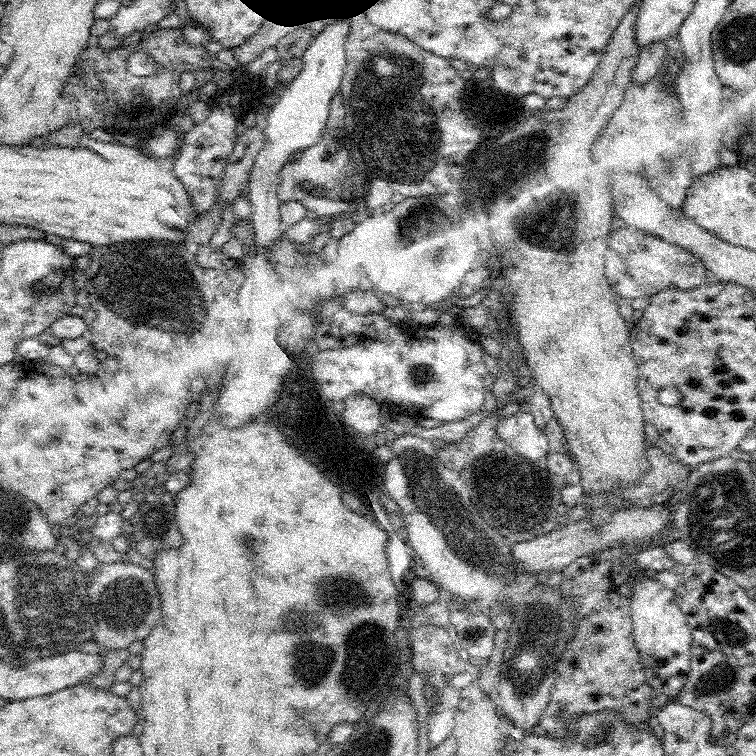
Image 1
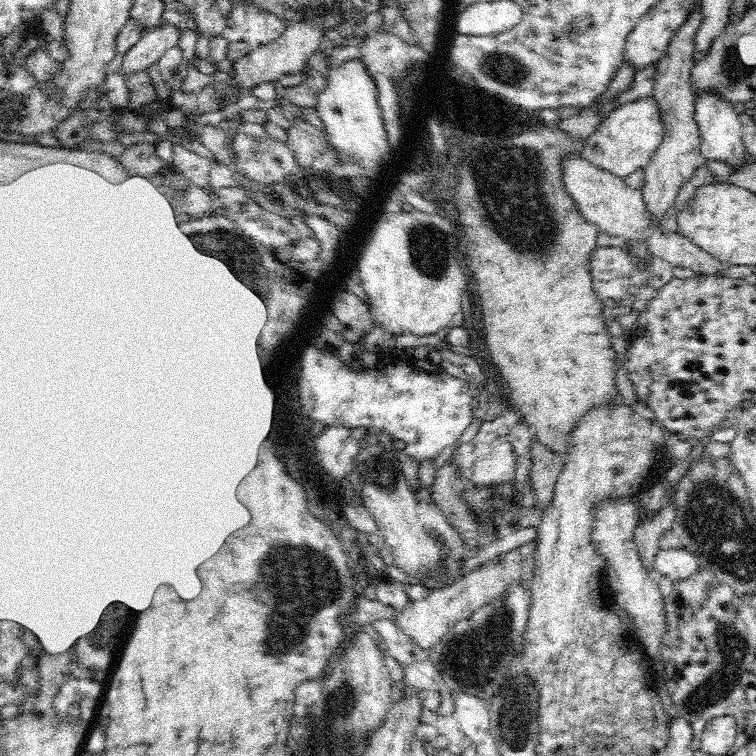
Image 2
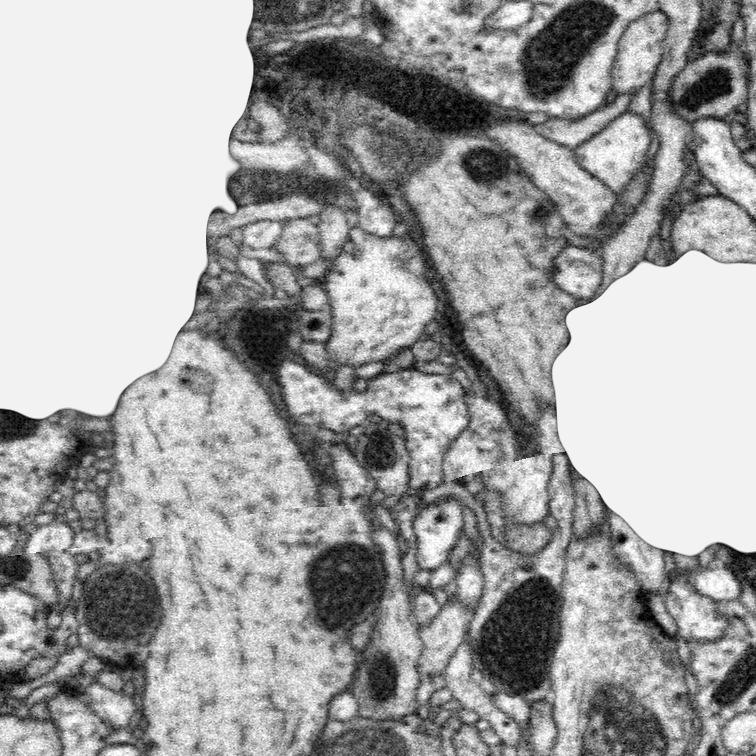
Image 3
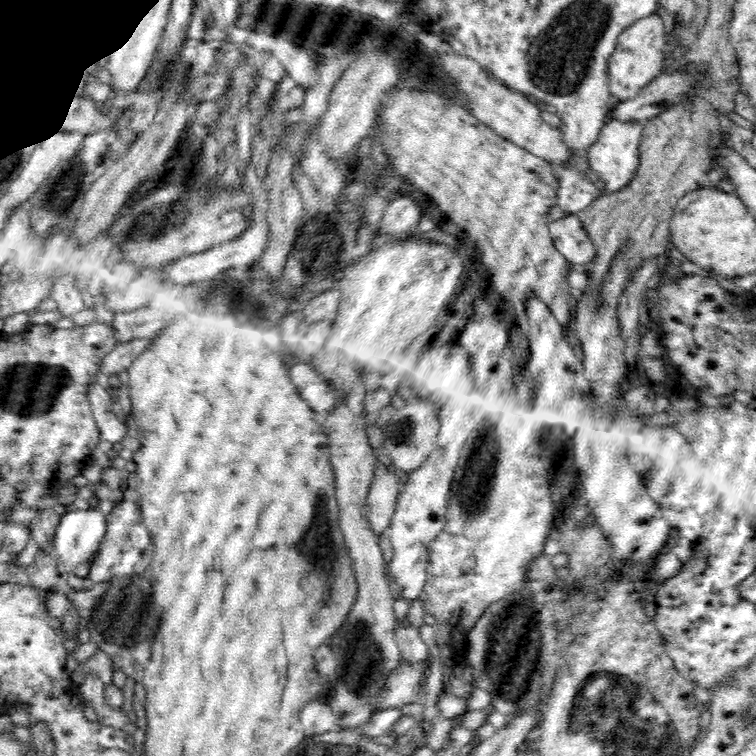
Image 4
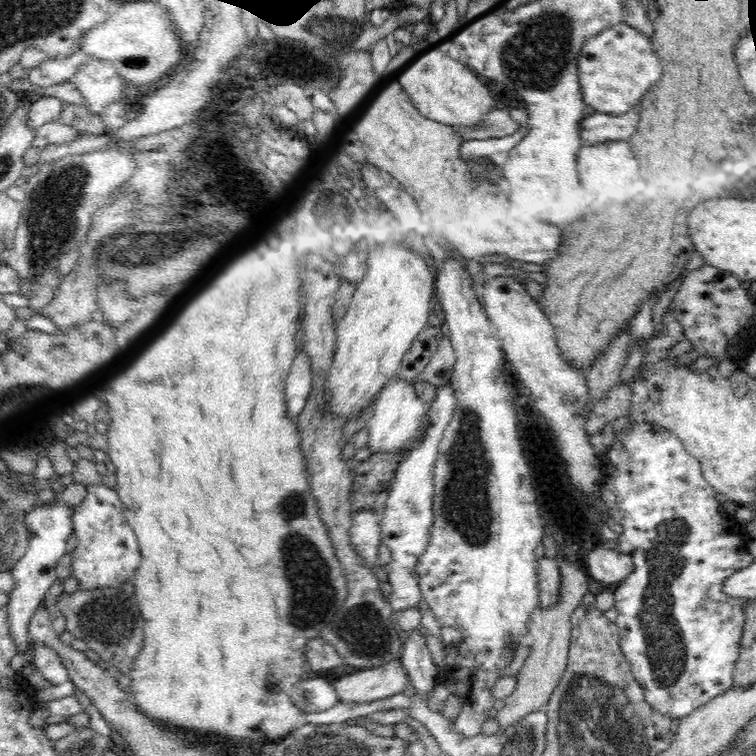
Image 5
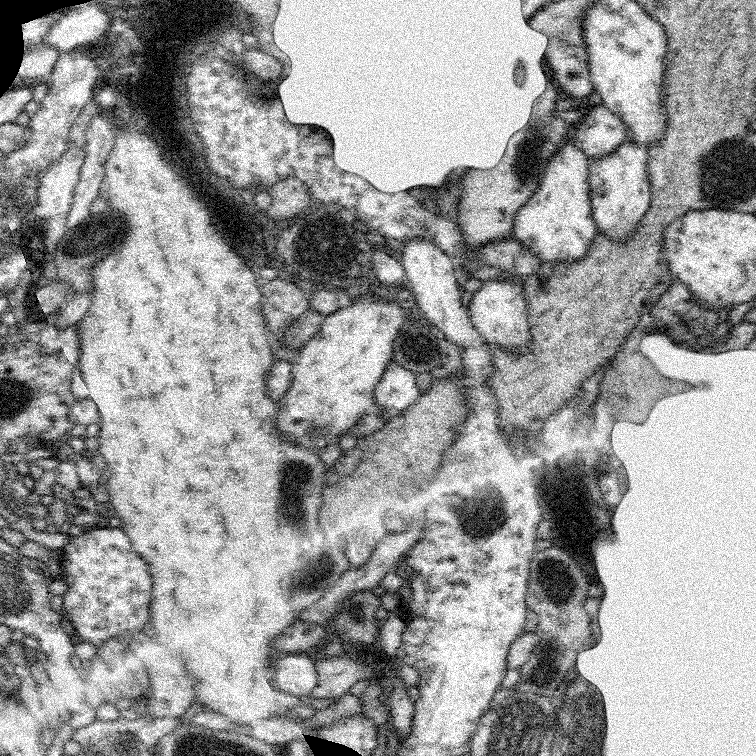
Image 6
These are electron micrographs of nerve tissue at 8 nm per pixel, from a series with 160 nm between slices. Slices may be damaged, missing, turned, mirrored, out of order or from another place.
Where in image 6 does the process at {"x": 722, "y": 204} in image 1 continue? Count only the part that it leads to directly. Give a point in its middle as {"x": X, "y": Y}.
{"x": 725, "y": 257}

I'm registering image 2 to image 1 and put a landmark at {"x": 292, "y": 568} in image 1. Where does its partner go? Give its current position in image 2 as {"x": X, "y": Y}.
{"x": 248, "y": 554}

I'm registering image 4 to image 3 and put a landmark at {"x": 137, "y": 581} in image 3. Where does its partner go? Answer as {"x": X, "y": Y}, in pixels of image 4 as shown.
{"x": 138, "y": 579}

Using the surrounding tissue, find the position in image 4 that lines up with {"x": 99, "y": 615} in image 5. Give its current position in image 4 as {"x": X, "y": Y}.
{"x": 126, "y": 620}

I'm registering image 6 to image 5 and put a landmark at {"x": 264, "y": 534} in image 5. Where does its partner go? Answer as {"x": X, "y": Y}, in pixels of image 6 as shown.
{"x": 265, "y": 504}

